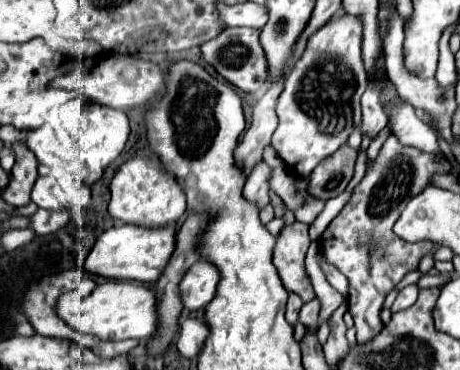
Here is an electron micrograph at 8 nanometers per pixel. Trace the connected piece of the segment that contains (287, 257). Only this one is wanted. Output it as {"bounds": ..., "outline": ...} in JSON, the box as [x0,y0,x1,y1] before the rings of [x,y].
{"bounds":[272,222,314,302],"outline":[[[292,222],[280,230],[272,256],[272,262],[286,290],[296,292],[298,296],[302,296],[304,302],[308,302],[308,298],[314,298],[314,290],[304,268],[308,246],[308,226],[304,226],[302,222]]]}

